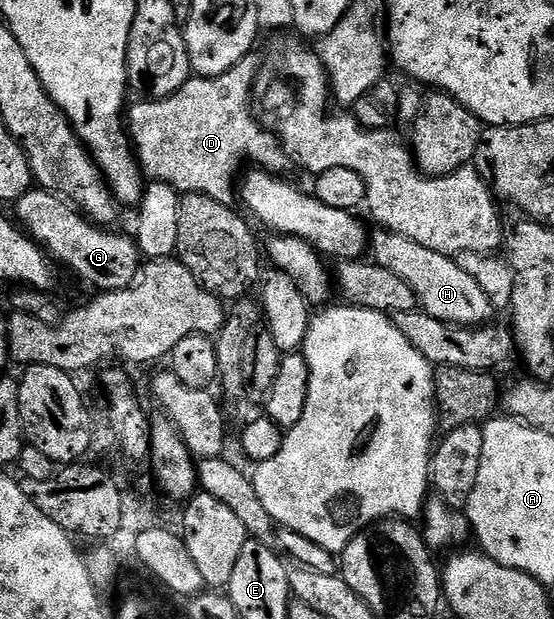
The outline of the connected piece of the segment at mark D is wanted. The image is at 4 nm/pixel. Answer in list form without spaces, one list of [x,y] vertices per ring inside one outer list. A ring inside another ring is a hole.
[[[253,54],[245,55],[232,69],[228,69],[228,73],[220,73],[220,77],[191,77],[182,88],[169,95],[167,99],[138,101],[142,103],[136,104],[135,107],[133,104],[129,108],[128,134],[137,160],[151,180],[166,183],[179,193],[207,195],[226,201],[229,200],[234,174],[241,169],[245,159],[251,159],[255,168],[282,173],[286,161],[288,162],[286,148],[283,147],[281,139],[273,130],[267,129],[263,120],[256,114],[254,78],[257,77],[258,71],[254,68],[254,58]]]

